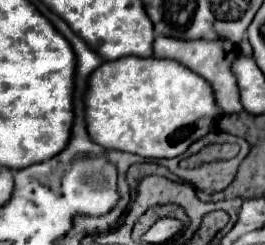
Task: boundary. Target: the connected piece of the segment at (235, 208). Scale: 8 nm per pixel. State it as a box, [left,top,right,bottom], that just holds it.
[217,200,243,222]

